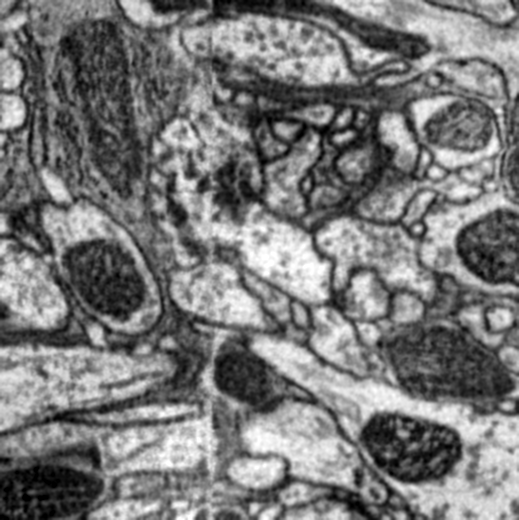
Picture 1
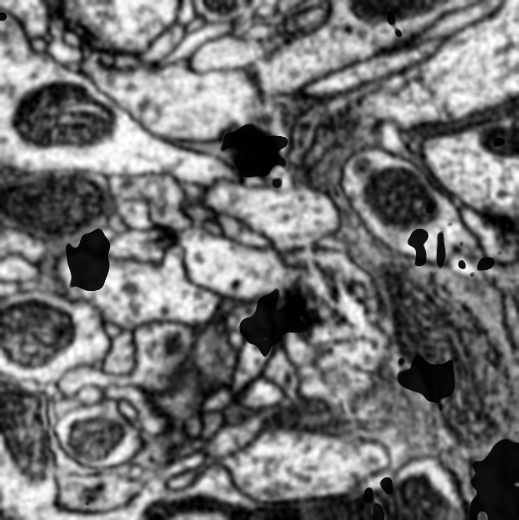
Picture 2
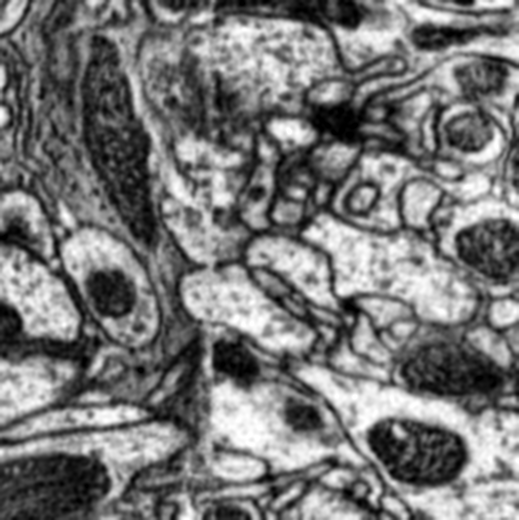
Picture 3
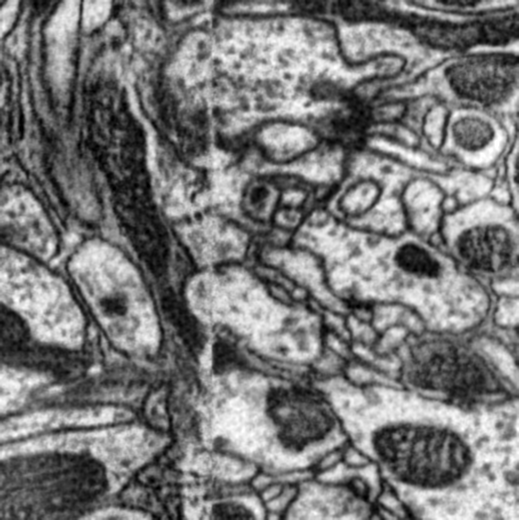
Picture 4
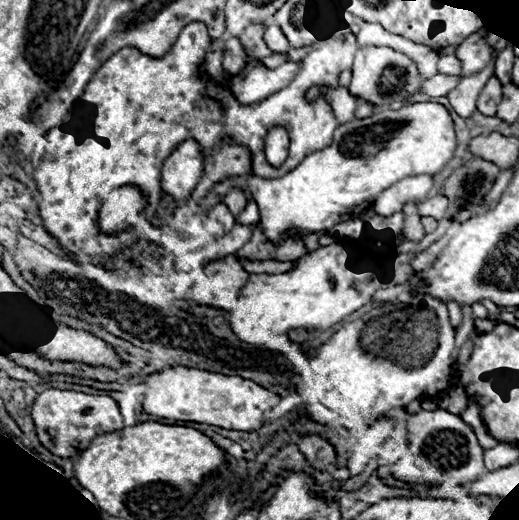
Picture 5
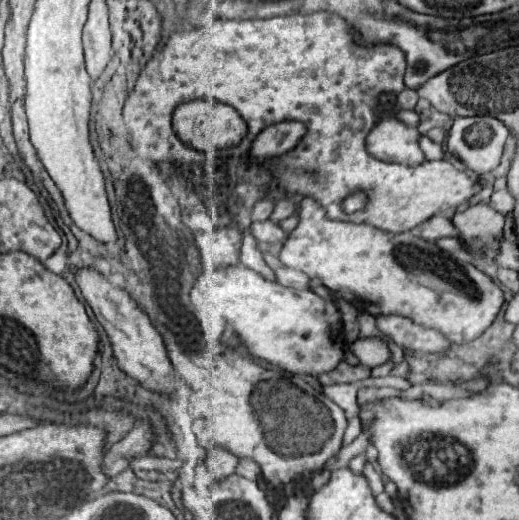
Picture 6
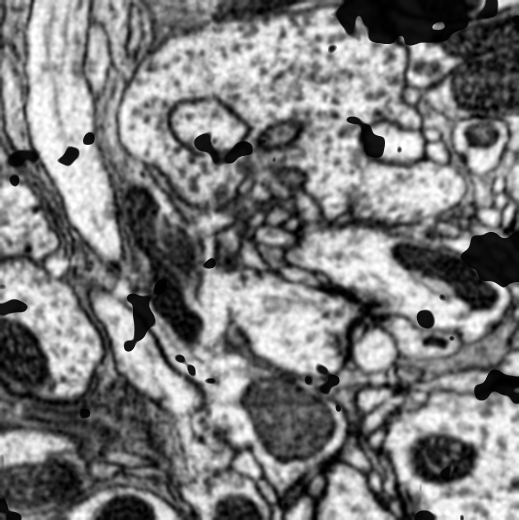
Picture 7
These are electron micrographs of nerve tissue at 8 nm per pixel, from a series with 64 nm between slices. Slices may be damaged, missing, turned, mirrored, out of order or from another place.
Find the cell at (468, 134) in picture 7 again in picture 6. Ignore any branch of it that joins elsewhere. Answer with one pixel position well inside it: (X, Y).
(479, 142)

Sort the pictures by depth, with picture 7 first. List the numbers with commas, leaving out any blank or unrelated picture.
7, 6, 5, 4, 3, 2, 1

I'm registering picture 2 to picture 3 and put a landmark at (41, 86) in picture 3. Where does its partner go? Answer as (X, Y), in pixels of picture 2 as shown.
(515, 373)

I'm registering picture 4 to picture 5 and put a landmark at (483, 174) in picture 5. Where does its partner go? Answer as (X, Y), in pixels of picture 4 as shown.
(470, 375)

